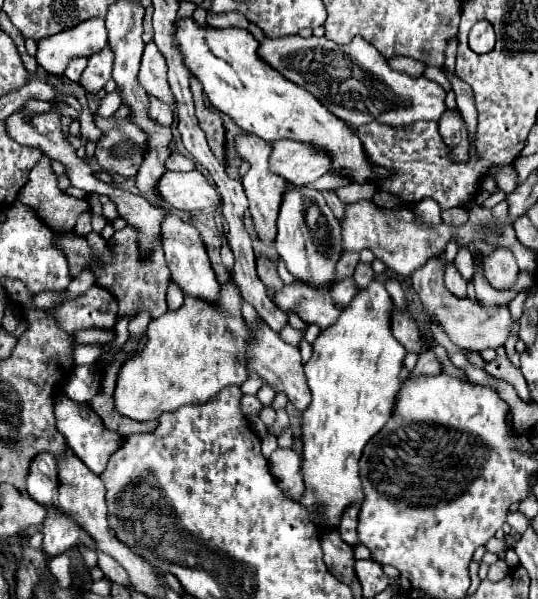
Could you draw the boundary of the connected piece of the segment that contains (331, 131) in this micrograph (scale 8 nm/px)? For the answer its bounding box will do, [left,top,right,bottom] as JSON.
[173,17,387,183]

